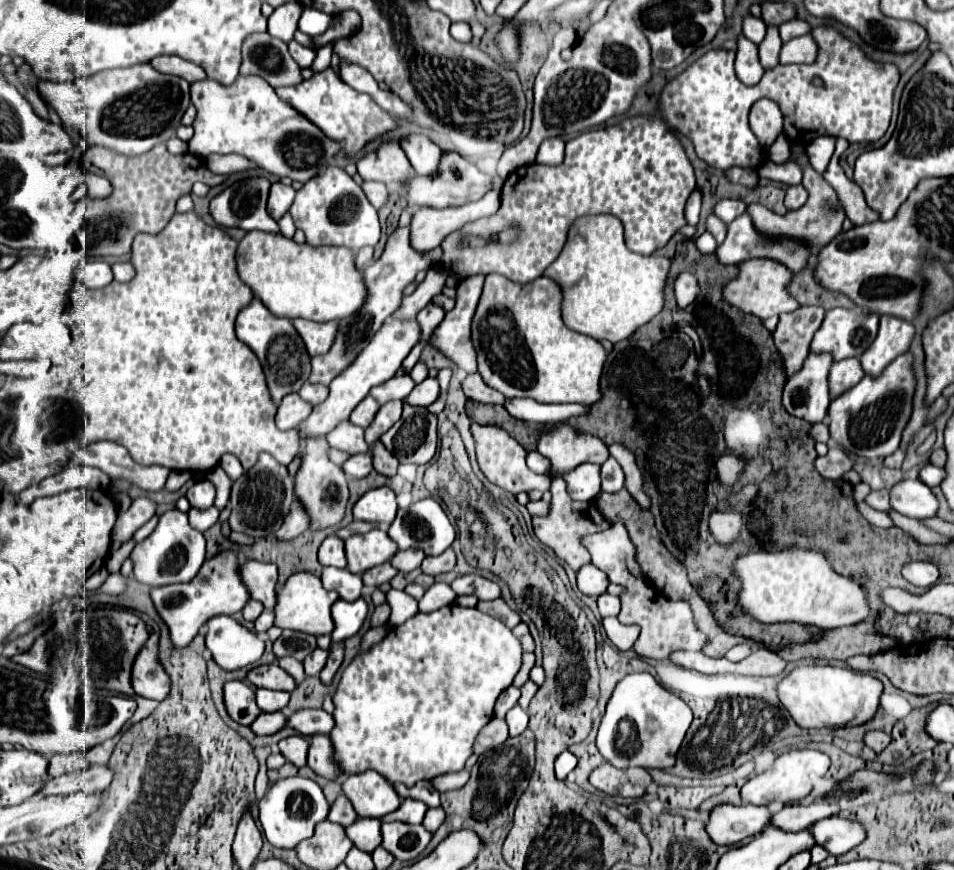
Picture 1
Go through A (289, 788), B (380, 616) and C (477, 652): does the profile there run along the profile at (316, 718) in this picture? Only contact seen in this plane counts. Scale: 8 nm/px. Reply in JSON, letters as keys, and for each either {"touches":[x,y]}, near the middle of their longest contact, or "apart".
{"A":"apart","B":"apart","C":{"touches":[333,723]}}

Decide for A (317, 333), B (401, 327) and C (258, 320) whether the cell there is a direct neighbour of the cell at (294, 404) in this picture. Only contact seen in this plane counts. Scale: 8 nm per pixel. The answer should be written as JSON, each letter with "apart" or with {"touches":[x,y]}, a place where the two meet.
{"A":"apart","B":{"touches":[307,417]},"C":{"touches":[285,396]}}

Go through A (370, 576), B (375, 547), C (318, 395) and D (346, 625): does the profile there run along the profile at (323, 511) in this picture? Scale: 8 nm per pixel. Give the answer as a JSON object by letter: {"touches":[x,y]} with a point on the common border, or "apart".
{"A":"apart","B":"apart","C":"apart","D":"apart"}

